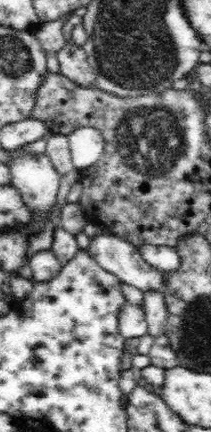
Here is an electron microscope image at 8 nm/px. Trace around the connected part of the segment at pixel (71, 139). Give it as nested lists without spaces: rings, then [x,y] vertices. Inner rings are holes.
[[[91,126],[78,127],[70,131],[67,141],[74,168],[80,172],[85,172],[86,168],[100,163],[101,157],[107,152],[107,142],[102,136],[102,131]]]

